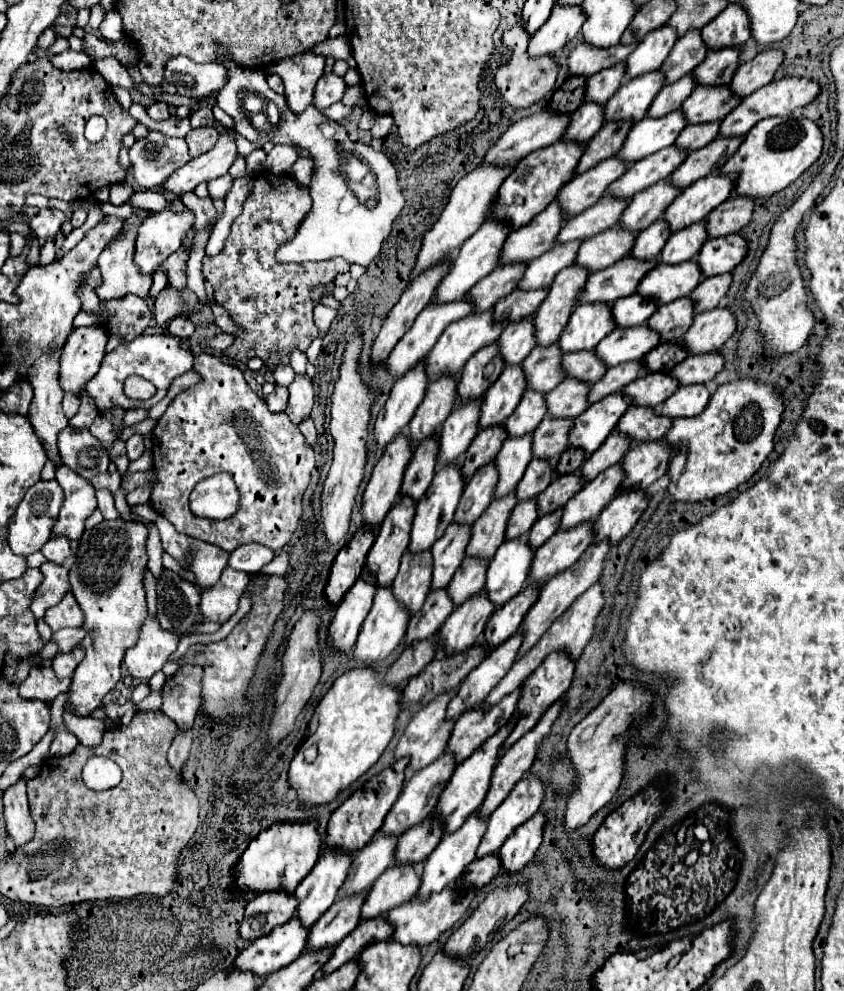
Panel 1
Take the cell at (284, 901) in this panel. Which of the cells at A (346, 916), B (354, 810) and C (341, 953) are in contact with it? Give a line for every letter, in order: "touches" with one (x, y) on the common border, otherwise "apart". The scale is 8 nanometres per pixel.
A: apart
B: apart
C: apart

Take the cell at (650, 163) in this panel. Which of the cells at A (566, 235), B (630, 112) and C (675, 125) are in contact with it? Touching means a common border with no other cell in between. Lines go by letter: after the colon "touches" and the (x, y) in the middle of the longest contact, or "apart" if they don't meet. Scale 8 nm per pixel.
A: touches (616, 197)
B: apart
C: touches (651, 154)

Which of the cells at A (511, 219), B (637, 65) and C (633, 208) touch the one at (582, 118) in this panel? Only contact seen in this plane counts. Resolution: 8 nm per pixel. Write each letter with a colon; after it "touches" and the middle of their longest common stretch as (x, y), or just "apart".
A: touches (572, 141)
B: apart
C: apart

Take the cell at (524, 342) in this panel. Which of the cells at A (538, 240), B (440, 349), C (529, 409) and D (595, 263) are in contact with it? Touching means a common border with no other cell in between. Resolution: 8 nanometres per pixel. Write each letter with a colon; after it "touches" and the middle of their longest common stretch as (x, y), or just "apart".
A: apart
B: touches (500, 333)
C: apart
D: apart

